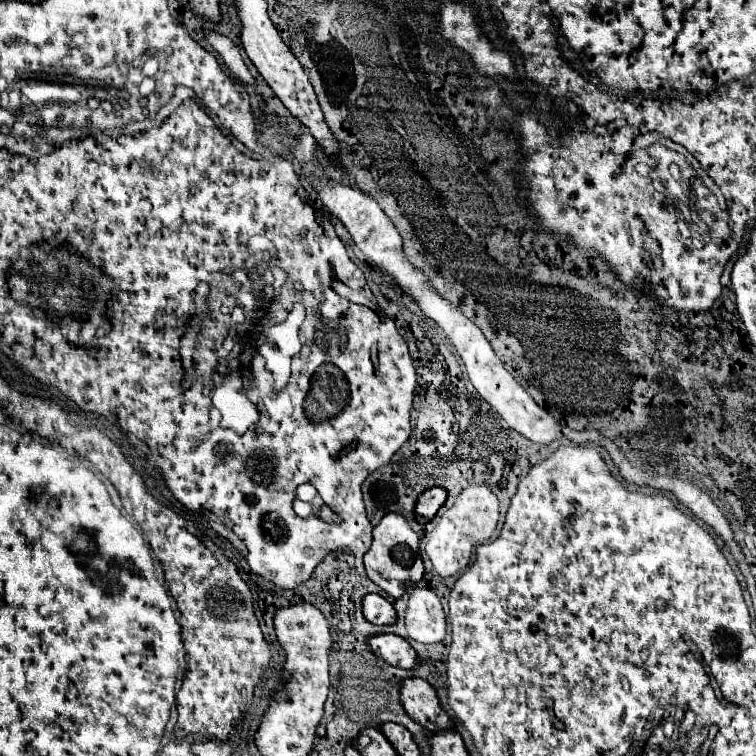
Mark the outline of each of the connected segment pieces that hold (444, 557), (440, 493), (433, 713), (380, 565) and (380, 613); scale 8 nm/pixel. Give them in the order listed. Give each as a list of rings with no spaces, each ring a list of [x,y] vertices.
[[[474,485],[464,489],[454,505],[446,509],[440,523],[434,527],[434,531],[428,535],[426,541],[426,553],[438,571],[440,577],[450,577],[460,571],[464,571],[470,563],[470,553],[476,549],[476,545],[488,541],[496,529],[498,523],[498,499],[490,491],[490,487]]]
[[[432,487],[432,489],[426,489],[418,501],[416,501],[416,507],[414,507],[414,515],[416,515],[416,521],[418,523],[428,523],[436,511],[444,505],[446,501],[446,491],[440,489],[440,487]]]
[[[410,677],[402,681],[400,703],[408,717],[412,717],[416,723],[432,733],[452,727],[452,721],[440,707],[434,687],[420,677]]]
[[[386,513],[382,521],[374,527],[374,541],[368,553],[364,555],[364,565],[368,577],[388,595],[394,599],[402,597],[402,593],[412,585],[418,583],[424,575],[422,557],[418,551],[418,533],[414,533],[408,521],[400,513]]]
[[[368,593],[362,599],[362,611],[364,611],[366,621],[374,625],[392,625],[396,621],[396,611],[392,603],[388,603],[378,593]]]

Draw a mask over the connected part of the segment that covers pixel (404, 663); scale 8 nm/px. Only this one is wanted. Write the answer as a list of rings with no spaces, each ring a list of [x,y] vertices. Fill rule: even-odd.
[[[394,633],[372,635],[368,639],[368,649],[376,657],[382,657],[386,663],[402,667],[402,669],[412,669],[418,663],[416,651],[410,647],[410,643]]]

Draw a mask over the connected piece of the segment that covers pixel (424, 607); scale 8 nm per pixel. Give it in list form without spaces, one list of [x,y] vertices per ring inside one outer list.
[[[410,593],[408,609],[406,609],[406,631],[408,637],[418,643],[438,643],[446,635],[446,615],[440,605],[440,599],[432,593],[428,597],[422,597],[422,593]]]

